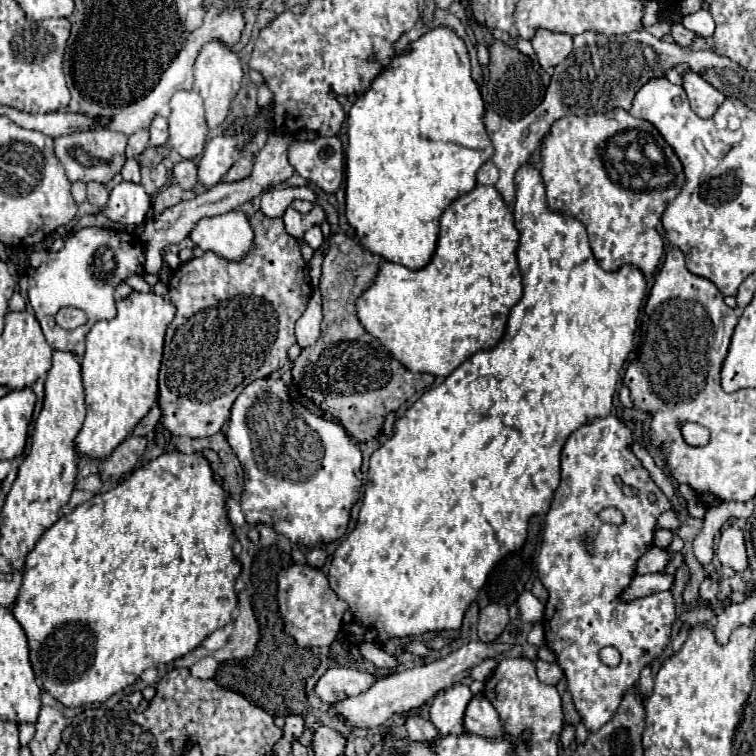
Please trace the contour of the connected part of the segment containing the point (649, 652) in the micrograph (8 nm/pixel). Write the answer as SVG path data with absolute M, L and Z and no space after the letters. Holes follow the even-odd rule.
M614 415L596 417L570 435L562 449L562 481L554 493L552 507L546 515L544 539L538 555L538 579L550 593L544 613L546 645L556 655L556 663L566 675L568 691L588 733L598 731L614 717L624 695L628 695L636 687L640 671L644 667L650 667L652 661L670 643L672 625L676 621L676 601L672 591L654 593L650 597L634 601L622 599L624 589L634 579L638 559L654 547L654 531L658 517L664 511L672 509L672 503L652 481L648 469L640 465L630 445L632 429ZM604 507L620 509L624 515L624 523L602 523L598 519L598 513ZM602 647L616 647L620 651L622 661L618 667L612 669L600 661Z

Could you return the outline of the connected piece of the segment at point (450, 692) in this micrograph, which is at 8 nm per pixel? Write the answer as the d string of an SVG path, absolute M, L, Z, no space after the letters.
M454 683L454 687L448 687L440 691L430 705L430 721L440 733L450 733L450 735L460 735L464 733L462 727L462 717L468 701L472 699L472 693L468 685L464 683Z

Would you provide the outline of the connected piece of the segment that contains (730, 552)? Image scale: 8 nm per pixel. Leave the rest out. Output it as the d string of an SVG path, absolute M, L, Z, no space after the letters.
M730 525L722 531L718 547L716 547L716 555L722 565L732 567L734 571L742 571L748 567L746 549L744 549L744 533L740 527Z

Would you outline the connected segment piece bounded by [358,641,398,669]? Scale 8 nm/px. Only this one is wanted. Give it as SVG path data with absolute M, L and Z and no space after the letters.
M364 641L364 643L360 643L358 645L358 649L360 649L360 653L362 653L362 657L364 659L368 659L368 661L372 661L376 667L384 667L384 669L394 669L398 663L396 663L396 659L392 657L392 655L388 655L380 645L376 645L376 643L368 643L368 641Z

